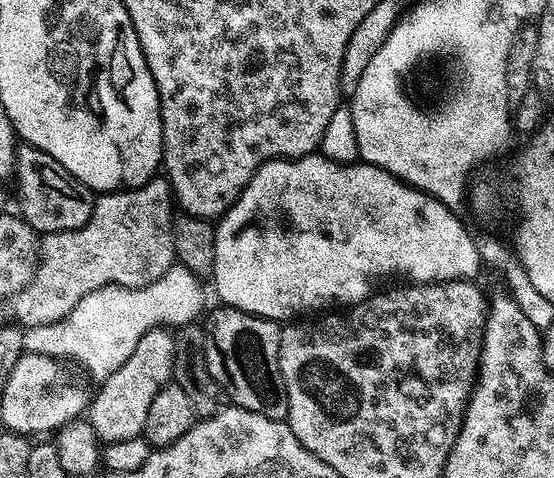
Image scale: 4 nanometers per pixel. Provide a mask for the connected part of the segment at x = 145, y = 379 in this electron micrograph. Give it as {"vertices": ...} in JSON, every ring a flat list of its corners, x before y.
{"vertices":[[159,328,144,332,140,336,140,344,106,378,101,379,96,393,93,395,88,411,88,421,92,424,94,435,103,443,116,440,128,440,142,434,144,420,148,420,148,408,152,408,152,400,156,400,156,392,171,381,174,373,174,336,169,329]]}

